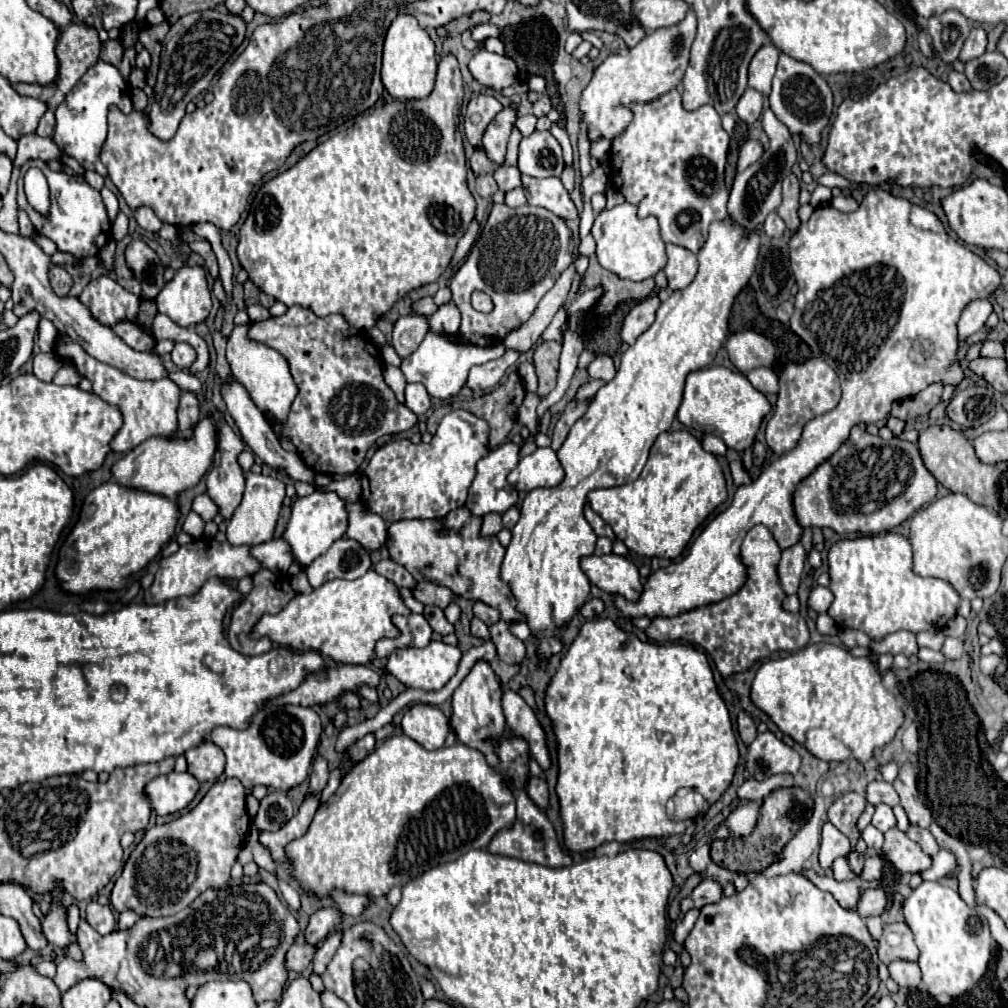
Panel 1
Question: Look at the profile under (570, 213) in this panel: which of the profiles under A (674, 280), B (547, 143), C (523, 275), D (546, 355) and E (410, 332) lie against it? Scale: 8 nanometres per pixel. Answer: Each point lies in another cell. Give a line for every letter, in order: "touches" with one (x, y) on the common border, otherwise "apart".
A: apart
B: touches (540, 177)
C: touches (548, 210)
D: apart
E: apart

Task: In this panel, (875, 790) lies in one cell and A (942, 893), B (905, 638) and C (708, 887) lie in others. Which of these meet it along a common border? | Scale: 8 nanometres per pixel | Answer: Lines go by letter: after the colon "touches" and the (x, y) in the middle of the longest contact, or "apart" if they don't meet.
A: apart
B: apart
C: apart

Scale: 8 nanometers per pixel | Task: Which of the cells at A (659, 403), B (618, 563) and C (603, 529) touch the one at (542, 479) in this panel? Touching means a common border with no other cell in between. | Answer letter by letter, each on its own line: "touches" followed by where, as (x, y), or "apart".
A: touches (559, 482)
B: apart
C: apart

